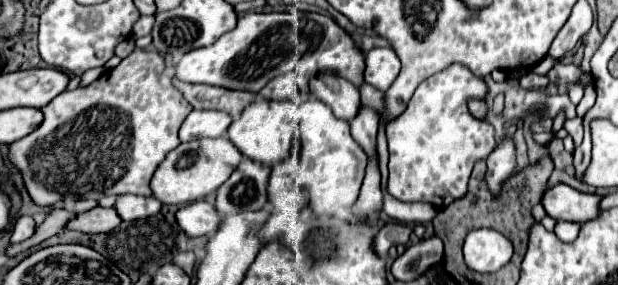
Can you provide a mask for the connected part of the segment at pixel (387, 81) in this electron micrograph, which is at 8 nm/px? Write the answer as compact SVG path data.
M372 48L366 52L364 82L374 86L376 90L388 90L398 72L400 60L396 58L396 54L392 54L392 48Z

